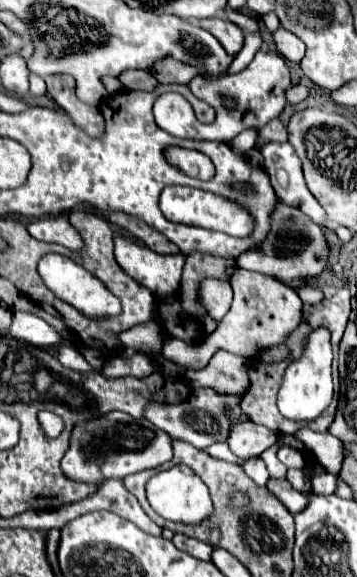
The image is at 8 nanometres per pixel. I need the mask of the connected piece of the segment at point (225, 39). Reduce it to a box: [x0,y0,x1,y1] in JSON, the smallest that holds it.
[200,17,244,55]

